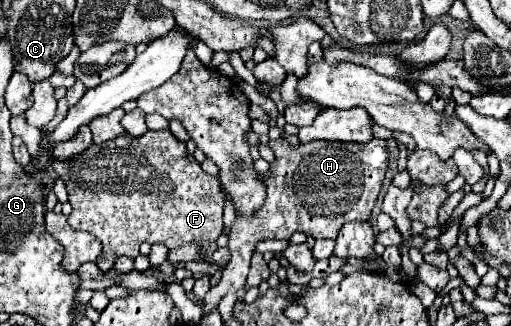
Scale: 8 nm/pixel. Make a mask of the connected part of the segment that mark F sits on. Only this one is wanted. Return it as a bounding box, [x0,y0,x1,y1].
[53,129,225,271]

